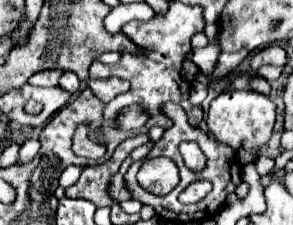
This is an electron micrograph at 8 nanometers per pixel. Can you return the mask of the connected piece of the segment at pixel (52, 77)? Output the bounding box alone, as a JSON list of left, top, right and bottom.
[29,70,63,86]

